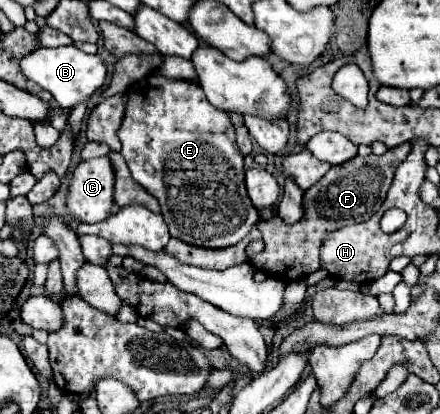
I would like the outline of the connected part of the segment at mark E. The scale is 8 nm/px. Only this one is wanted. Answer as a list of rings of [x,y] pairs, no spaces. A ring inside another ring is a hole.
[[[157,71],[133,83],[127,89],[125,117],[119,129],[121,155],[125,157],[133,179],[161,203],[161,215],[169,225],[171,237],[199,247],[229,247],[241,241],[259,219],[245,189],[243,155],[235,143],[235,131],[229,113],[213,107],[201,87],[189,79],[169,79]]]

